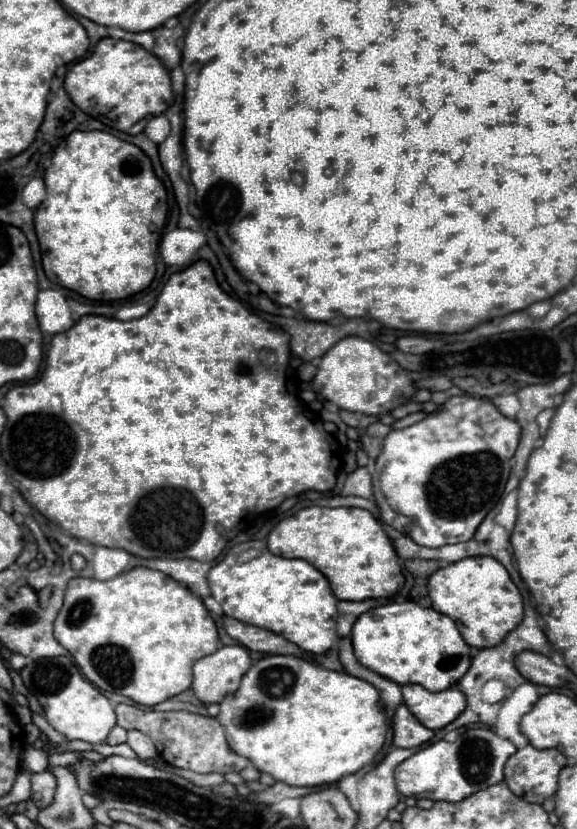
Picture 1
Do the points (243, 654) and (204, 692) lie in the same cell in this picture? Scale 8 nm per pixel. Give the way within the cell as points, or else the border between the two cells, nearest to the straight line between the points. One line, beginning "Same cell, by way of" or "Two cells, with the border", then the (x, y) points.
Same cell, by way of (221, 654), (202, 690)

